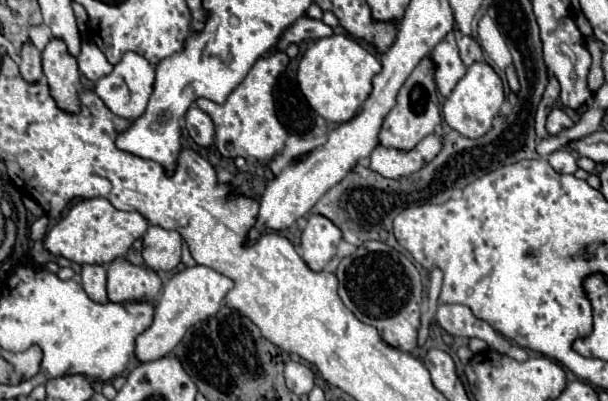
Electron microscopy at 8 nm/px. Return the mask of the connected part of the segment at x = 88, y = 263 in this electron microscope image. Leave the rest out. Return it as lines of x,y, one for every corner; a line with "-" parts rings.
95,197
95,199
85,199
73,205
67,217
63,217
55,227
47,231
43,239
43,247
51,255
65,257
73,263
83,265
81,283
83,283
85,293
95,303
107,303
109,301
107,299
107,271
103,265
113,263
113,259
123,257
133,245
133,241
139,239
147,227
149,227
149,221
141,213
117,211
107,199

